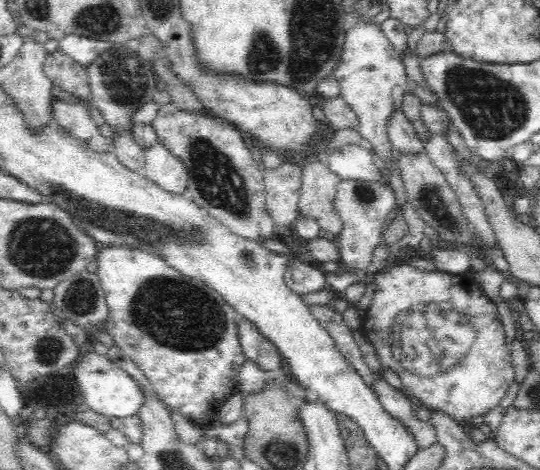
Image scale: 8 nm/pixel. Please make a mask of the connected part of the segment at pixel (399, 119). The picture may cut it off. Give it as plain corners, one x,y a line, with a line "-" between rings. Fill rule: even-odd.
402,108
393,110
387,126
387,135
394,156
424,152
424,144
418,138
411,122
405,117
405,112
402,111

